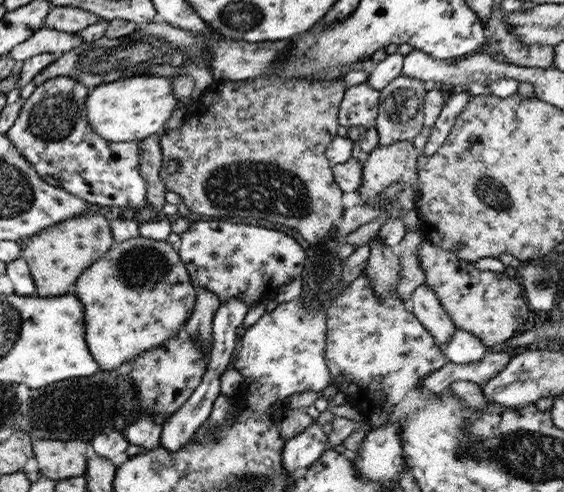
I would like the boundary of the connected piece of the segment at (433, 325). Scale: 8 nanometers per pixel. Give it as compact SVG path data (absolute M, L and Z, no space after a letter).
M427 284L413 290L408 308L415 317L433 334L435 342L442 348L449 342L449 338L455 332L455 325L449 314L443 309L437 294Z

